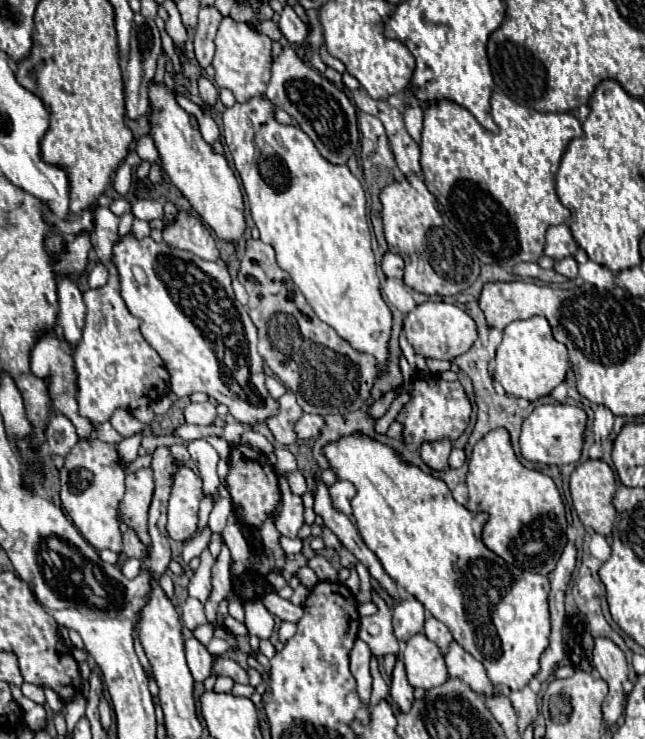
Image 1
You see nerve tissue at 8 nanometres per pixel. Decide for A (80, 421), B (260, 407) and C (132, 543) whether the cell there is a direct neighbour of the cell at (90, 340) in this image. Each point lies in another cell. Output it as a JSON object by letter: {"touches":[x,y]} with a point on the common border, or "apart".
{"A":{"touches":[78,390]},"B":{"touches":[139,326]},"C":"apart"}

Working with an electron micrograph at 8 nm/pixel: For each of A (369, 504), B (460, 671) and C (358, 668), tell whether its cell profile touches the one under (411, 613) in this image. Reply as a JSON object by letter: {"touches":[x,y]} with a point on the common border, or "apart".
{"A":{"touches":[420,602]},"B":"apart","C":"apart"}

